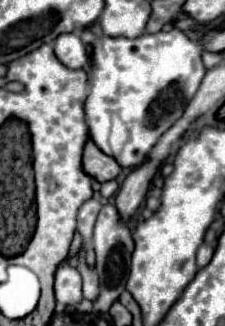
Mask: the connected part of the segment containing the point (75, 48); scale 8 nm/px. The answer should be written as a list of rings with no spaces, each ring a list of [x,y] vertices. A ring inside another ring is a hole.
[[[63,33],[55,39],[55,55],[69,69],[83,69],[89,61],[85,43],[75,33]]]

